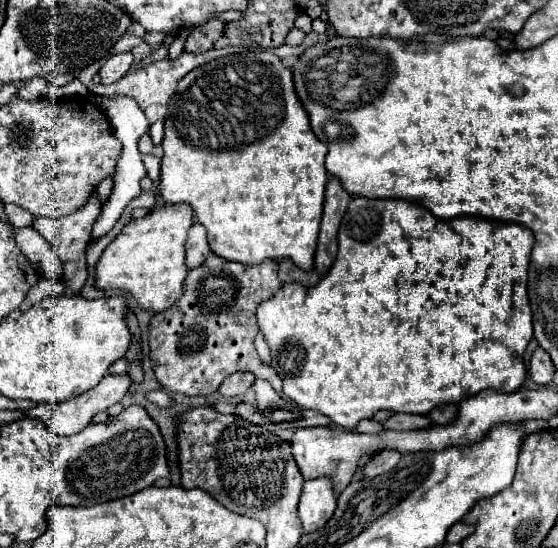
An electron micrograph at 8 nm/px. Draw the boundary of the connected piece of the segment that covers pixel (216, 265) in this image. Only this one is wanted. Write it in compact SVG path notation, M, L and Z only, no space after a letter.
M211 252L201 266L187 272L179 300L169 310L155 314L149 322L149 356L155 376L165 390L185 396L209 396L217 392L227 376L235 372L251 372L271 382L277 394L283 392L281 378L271 366L257 360L257 350L253 346L259 332L255 310L281 288L277 266L275 260L243 266Z

